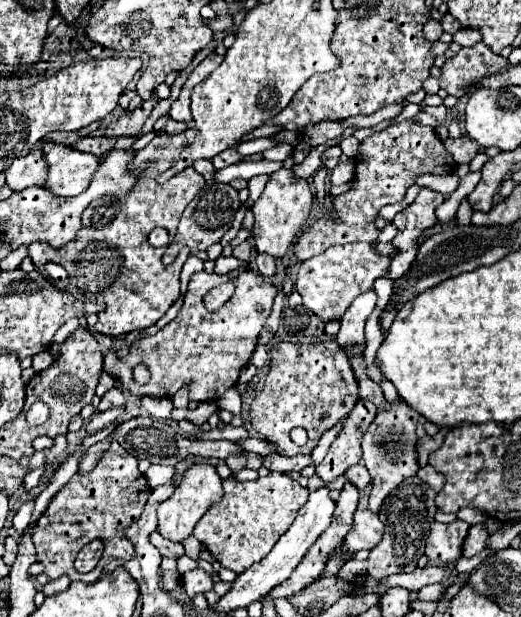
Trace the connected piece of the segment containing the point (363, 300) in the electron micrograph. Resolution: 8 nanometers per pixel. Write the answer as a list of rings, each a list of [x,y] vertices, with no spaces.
[[[369,290],[369,292],[359,294],[351,302],[351,306],[347,308],[347,312],[343,314],[341,330],[339,330],[339,334],[337,334],[335,340],[341,346],[345,346],[349,352],[355,346],[355,342],[359,342],[359,346],[365,346],[363,328],[365,328],[365,320],[375,310],[375,306],[377,306],[377,294],[375,294],[375,290]]]

